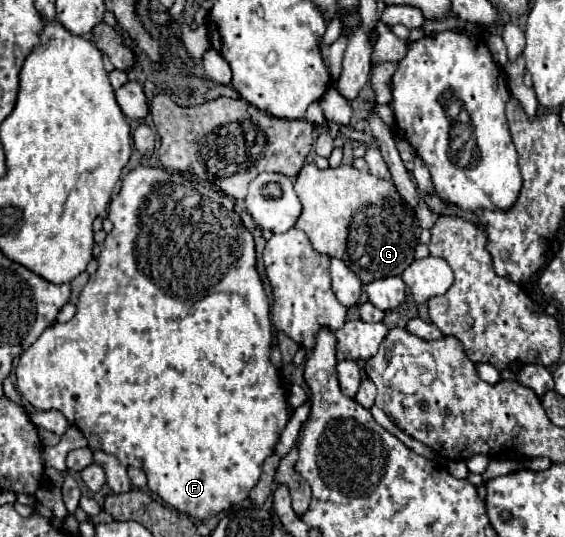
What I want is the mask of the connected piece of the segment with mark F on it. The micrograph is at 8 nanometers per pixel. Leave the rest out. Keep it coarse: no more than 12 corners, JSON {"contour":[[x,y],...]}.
{"contour":[[134,167],[16,387],[200,521],[292,409],[234,199]]}

